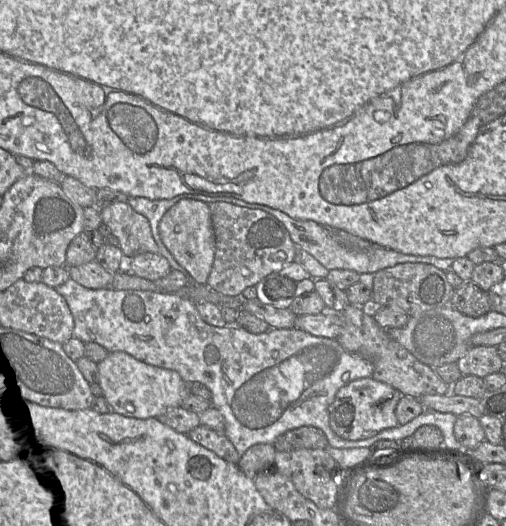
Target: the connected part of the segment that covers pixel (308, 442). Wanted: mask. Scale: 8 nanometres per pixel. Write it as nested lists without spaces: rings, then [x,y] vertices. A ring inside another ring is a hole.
[[[303,426],[289,430],[278,436],[273,446],[276,451],[298,449],[326,449],[329,442],[323,431],[312,426]]]

